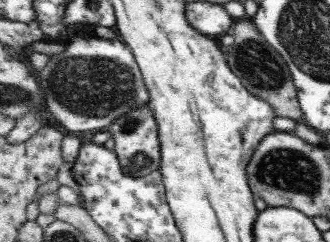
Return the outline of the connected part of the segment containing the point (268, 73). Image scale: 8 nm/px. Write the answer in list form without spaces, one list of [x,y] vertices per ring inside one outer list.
[[[241,19],[235,20],[232,26],[232,38],[234,39],[232,44],[224,52],[226,64],[232,74],[240,79],[242,86],[250,94],[268,104],[274,116],[300,121],[301,112],[296,98],[297,92],[283,58],[264,41],[251,20],[247,19],[247,22],[241,22]]]

